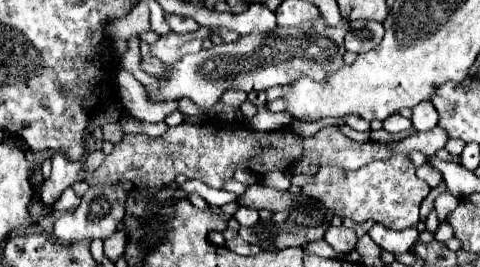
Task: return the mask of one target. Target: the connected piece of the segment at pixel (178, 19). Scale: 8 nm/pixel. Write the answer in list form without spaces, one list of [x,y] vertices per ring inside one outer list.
[[[166,16],[166,22],[170,24],[170,28],[178,34],[186,34],[186,32],[196,32],[200,26],[196,24],[194,18],[184,18],[184,16]]]

